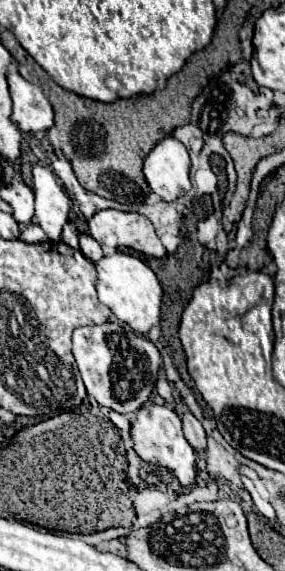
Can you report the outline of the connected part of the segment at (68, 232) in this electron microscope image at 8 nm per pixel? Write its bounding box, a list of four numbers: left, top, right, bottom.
[61,221,79,249]

